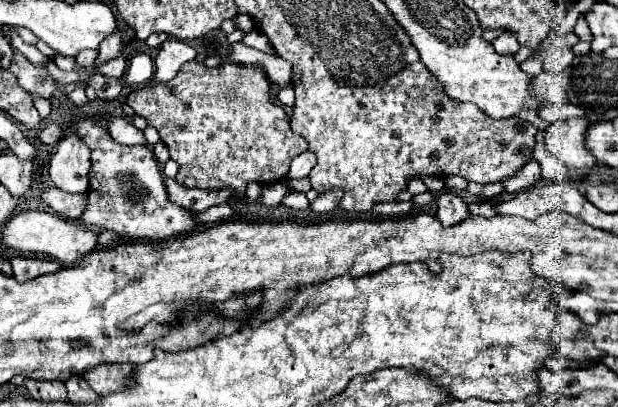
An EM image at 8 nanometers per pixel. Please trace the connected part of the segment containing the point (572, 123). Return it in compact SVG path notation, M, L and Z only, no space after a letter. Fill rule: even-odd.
M569 118L555 122L545 130L547 150L555 154L567 166L567 170L575 172L577 176L583 176L597 166L597 162L593 162L593 156L585 152L585 144L581 142L585 126L589 126L587 118Z

